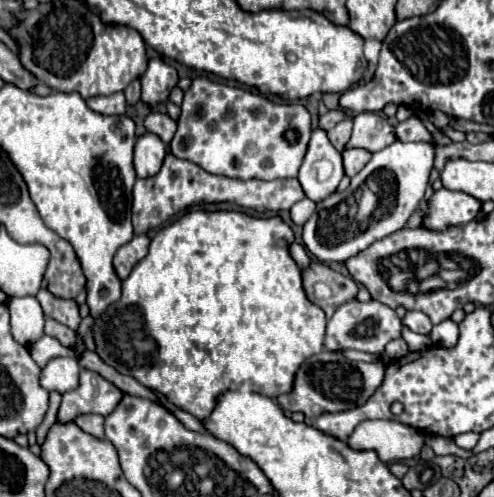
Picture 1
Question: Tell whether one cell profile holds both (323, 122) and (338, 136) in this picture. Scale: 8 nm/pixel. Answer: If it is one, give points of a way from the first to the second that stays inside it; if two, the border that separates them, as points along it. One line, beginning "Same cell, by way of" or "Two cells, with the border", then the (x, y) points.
Two cells, with the border (327, 132), (330, 129), (332, 129), (332, 127), (335, 127), (341, 120), (351, 117)

